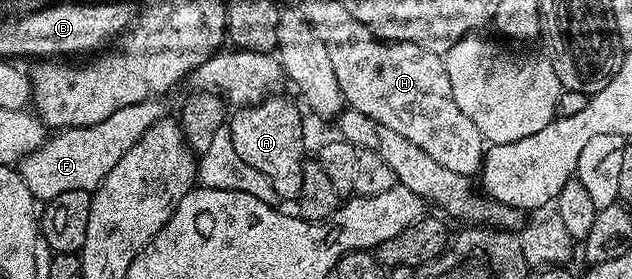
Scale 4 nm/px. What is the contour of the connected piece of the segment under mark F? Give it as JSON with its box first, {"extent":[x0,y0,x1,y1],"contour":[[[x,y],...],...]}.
{"extent":[20,98,167,202],"contour":[[[155,98],[124,106],[116,114],[108,114],[104,122],[96,126],[67,128],[47,139],[40,150],[28,154],[20,161],[20,171],[35,201],[49,202],[68,190],[84,190],[93,193],[112,174],[112,170],[128,150],[140,142],[140,138],[157,120],[167,115],[161,99]]]}

